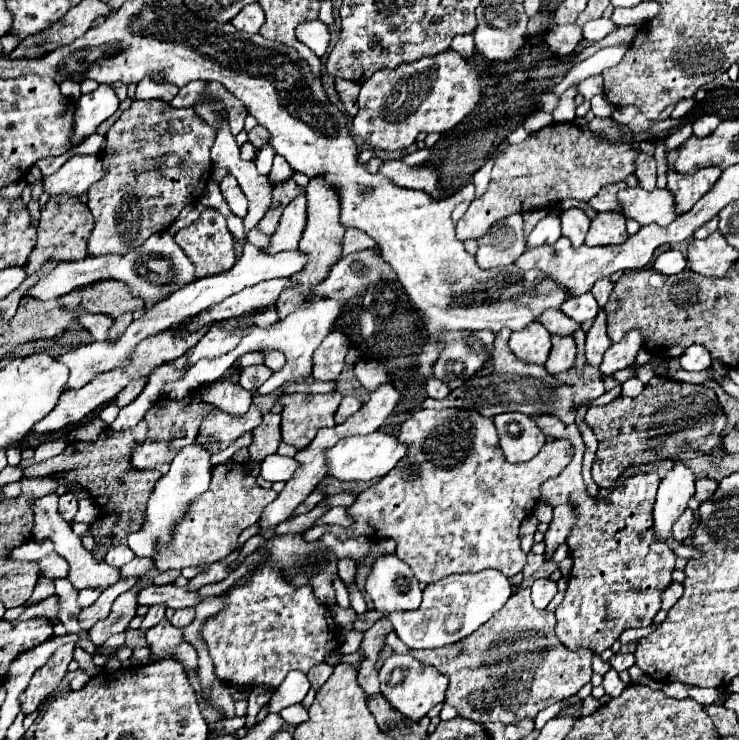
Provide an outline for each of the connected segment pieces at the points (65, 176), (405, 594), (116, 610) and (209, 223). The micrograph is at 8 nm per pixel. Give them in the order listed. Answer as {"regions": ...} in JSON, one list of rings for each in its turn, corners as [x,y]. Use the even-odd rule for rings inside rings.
{"regions":[[[[73,155],[57,173],[49,175],[43,179],[43,189],[49,195],[59,195],[59,193],[69,193],[73,197],[81,197],[93,183],[97,183],[101,177],[105,177],[105,167],[99,155]]],[[[395,553],[375,559],[373,569],[365,581],[365,591],[375,603],[377,611],[409,611],[421,603],[419,581],[405,561]]],[[[137,585],[133,589],[129,589],[127,593],[123,593],[115,603],[113,603],[113,609],[109,613],[107,619],[95,623],[91,629],[89,629],[89,639],[101,647],[105,643],[107,637],[115,635],[115,633],[121,633],[129,627],[131,619],[137,615],[137,595],[139,595],[139,589]]],[[[205,209],[205,213],[201,213],[201,217],[179,230],[179,233],[173,237],[177,244],[183,249],[185,254],[191,261],[195,261],[195,277],[205,277],[205,275],[213,275],[213,273],[221,273],[227,271],[229,267],[235,265],[235,249],[233,249],[233,237],[227,229],[227,219],[223,213],[215,211],[215,209]],[[209,253],[213,253],[209,257]]]]}

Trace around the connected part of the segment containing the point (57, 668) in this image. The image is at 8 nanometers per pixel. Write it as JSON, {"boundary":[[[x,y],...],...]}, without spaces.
{"boundary":[[[67,643],[67,645],[61,645],[41,669],[35,671],[27,689],[19,697],[23,715],[33,713],[37,709],[37,705],[41,703],[41,699],[61,685],[61,681],[67,673],[67,665],[71,661],[73,661],[73,643]]]}

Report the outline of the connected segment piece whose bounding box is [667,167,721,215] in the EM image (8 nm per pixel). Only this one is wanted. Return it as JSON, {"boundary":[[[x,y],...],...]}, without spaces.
{"boundary":[[[707,167],[695,175],[679,175],[673,169],[669,171],[667,189],[675,197],[675,215],[687,213],[719,179],[721,169]]]}

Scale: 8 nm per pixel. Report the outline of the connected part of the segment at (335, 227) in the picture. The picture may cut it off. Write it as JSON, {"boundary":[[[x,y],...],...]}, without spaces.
{"boundary":[[[315,177],[309,181],[307,185],[307,227],[299,241],[299,249],[307,253],[309,261],[305,269],[297,273],[297,277],[293,275],[293,289],[285,289],[285,293],[281,293],[281,301],[277,301],[279,321],[285,319],[289,313],[293,313],[297,305],[305,305],[305,301],[313,295],[309,293],[309,289],[313,289],[317,281],[325,281],[331,265],[335,265],[337,259],[341,259],[341,241],[345,235],[345,227],[339,223],[339,211],[341,211],[339,207],[341,205],[339,205],[337,193],[331,187],[327,187],[321,177]]]}

